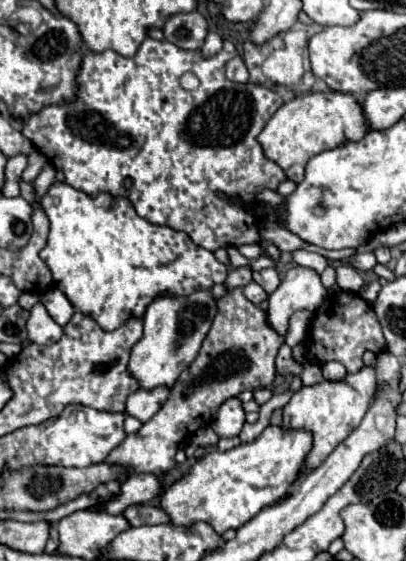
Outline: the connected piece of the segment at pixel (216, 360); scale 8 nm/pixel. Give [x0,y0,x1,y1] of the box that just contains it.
[105,288,285,476]

